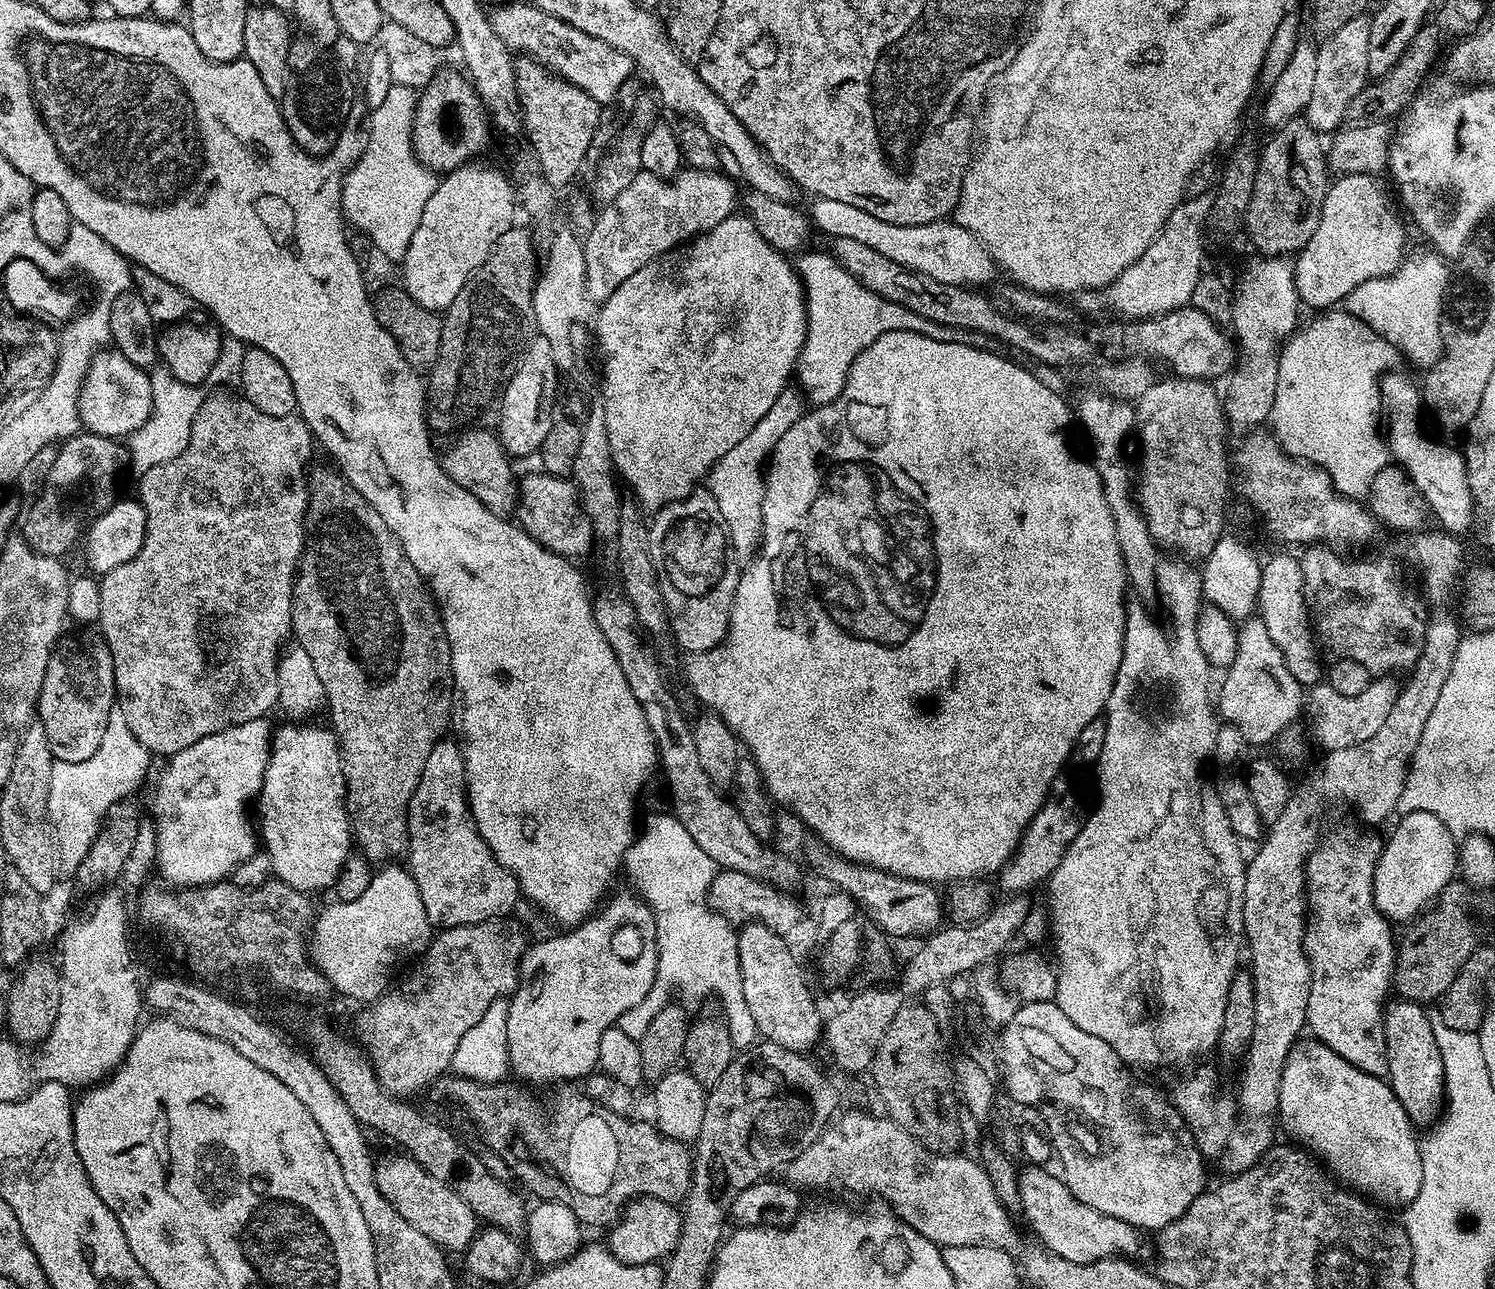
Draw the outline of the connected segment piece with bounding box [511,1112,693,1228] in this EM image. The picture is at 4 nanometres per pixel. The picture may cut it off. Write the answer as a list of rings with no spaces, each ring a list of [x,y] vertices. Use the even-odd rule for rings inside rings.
[[[609,1112],[610,1128],[620,1140],[618,1164],[612,1168],[613,1181],[605,1193],[590,1196],[587,1192],[576,1192],[552,1164],[524,1164],[524,1168],[511,1168],[513,1179],[526,1188],[529,1195],[541,1201],[556,1201],[560,1205],[569,1206],[574,1211],[577,1221],[583,1225],[609,1227],[618,1220],[627,1203],[631,1200],[648,1196],[664,1200],[668,1204],[679,1205],[688,1195],[688,1188],[692,1185],[693,1153],[684,1148],[679,1140],[672,1140],[663,1136],[658,1128],[651,1123],[636,1121],[636,1118],[618,1116]],[[540,1168],[544,1168],[544,1192],[536,1180],[540,1180]]]

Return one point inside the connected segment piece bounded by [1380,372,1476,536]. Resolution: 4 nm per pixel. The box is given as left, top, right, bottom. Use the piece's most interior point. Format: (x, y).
(1437, 471)

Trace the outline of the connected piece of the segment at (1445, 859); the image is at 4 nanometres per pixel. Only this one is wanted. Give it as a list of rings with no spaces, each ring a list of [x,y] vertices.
[[[1407,812],[1399,817],[1396,829],[1389,834],[1388,840],[1383,841],[1380,857],[1374,870],[1374,902],[1378,910],[1389,922],[1396,920],[1417,919],[1433,902],[1439,900],[1440,893],[1449,887],[1448,884],[1458,872],[1458,840],[1452,835],[1451,830],[1434,814],[1425,812]]]

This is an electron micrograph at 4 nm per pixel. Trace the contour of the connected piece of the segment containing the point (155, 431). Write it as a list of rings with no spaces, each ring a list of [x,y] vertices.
[[[155,369],[150,376],[152,416],[128,438],[130,468],[141,476],[162,462],[176,458],[186,448],[193,420],[204,401],[203,394],[194,386],[179,383],[167,369]]]

